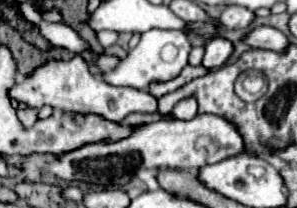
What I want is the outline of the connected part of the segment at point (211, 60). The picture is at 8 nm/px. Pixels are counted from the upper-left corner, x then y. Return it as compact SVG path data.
M215 37L211 39L207 45L205 45L205 59L203 59L203 65L207 69L217 69L221 67L231 55L233 55L235 47L229 39L223 39L223 37Z

